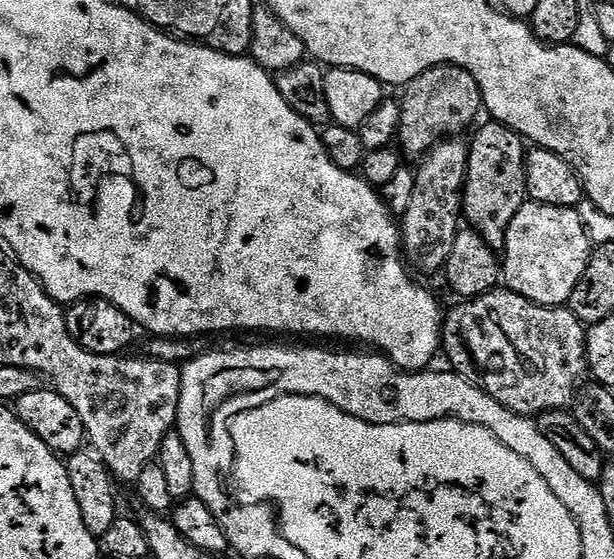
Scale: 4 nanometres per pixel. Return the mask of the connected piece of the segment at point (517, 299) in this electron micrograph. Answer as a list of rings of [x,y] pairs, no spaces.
[[[506,290],[486,292],[483,296],[464,299],[456,308],[448,307],[443,322],[442,355],[452,369],[477,385],[485,394],[497,398],[501,406],[519,416],[537,418],[553,408],[566,409],[575,399],[588,375],[587,333],[585,326],[565,306],[550,308],[535,304],[521,294]]]

